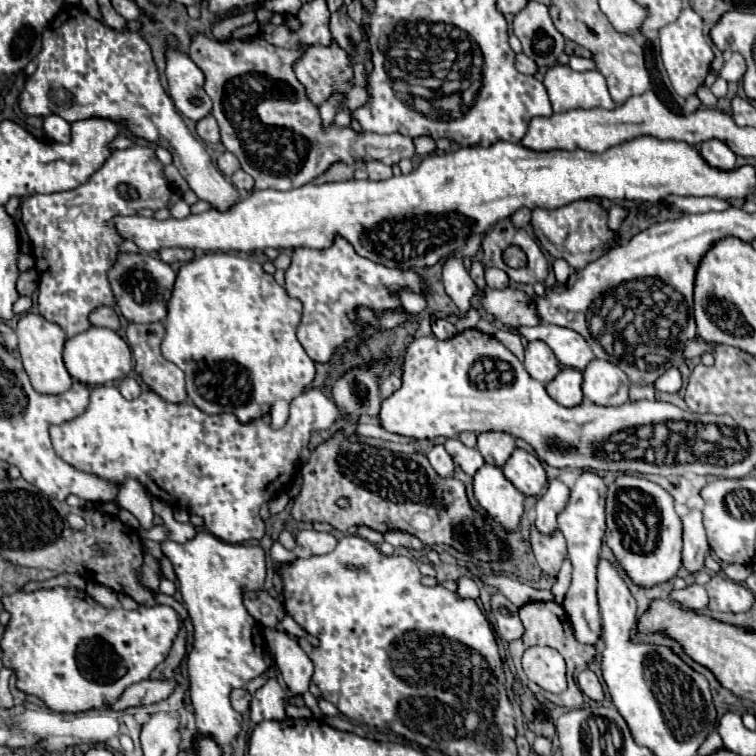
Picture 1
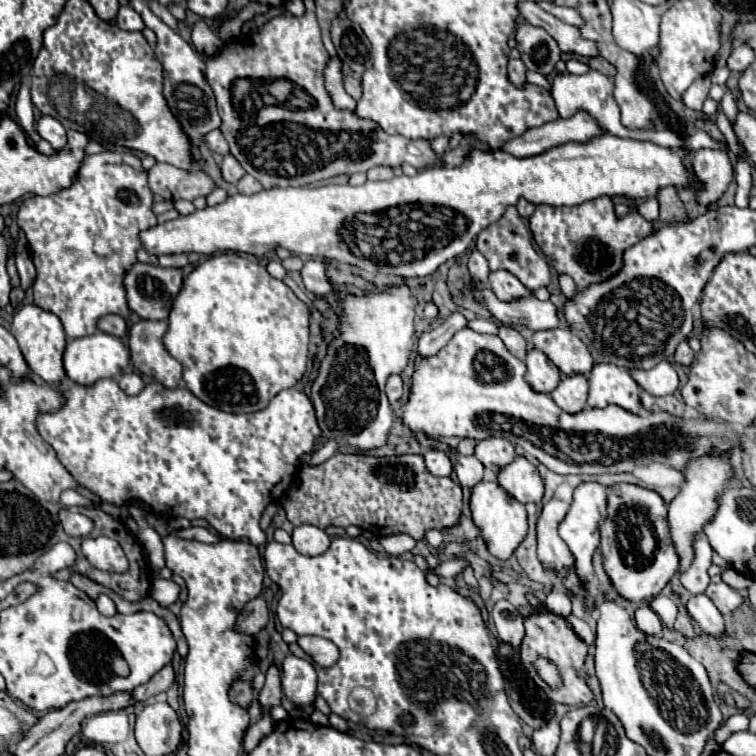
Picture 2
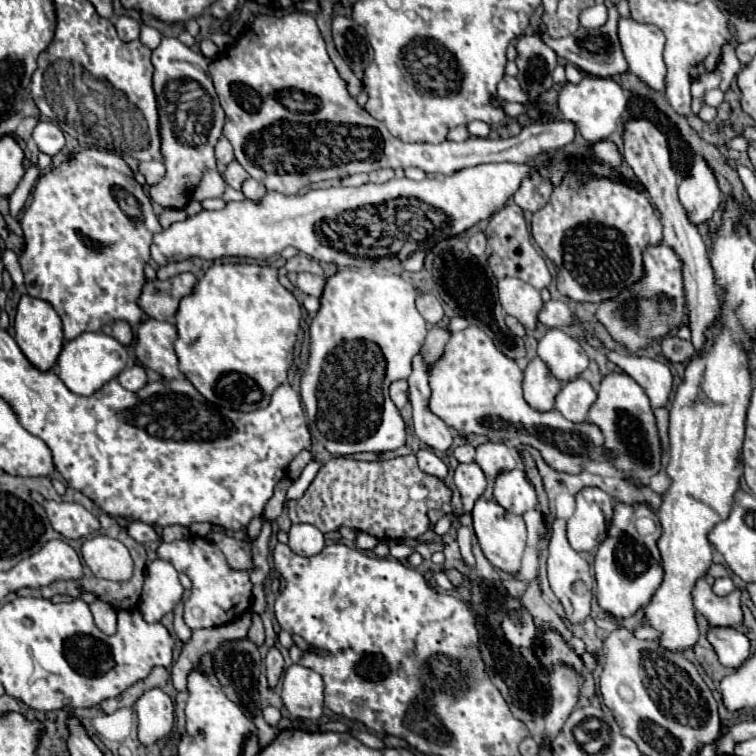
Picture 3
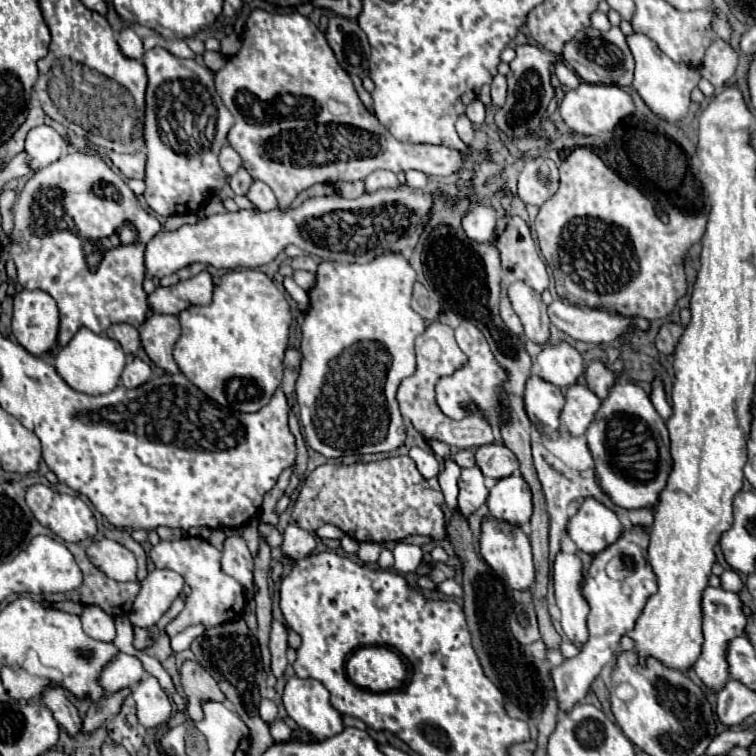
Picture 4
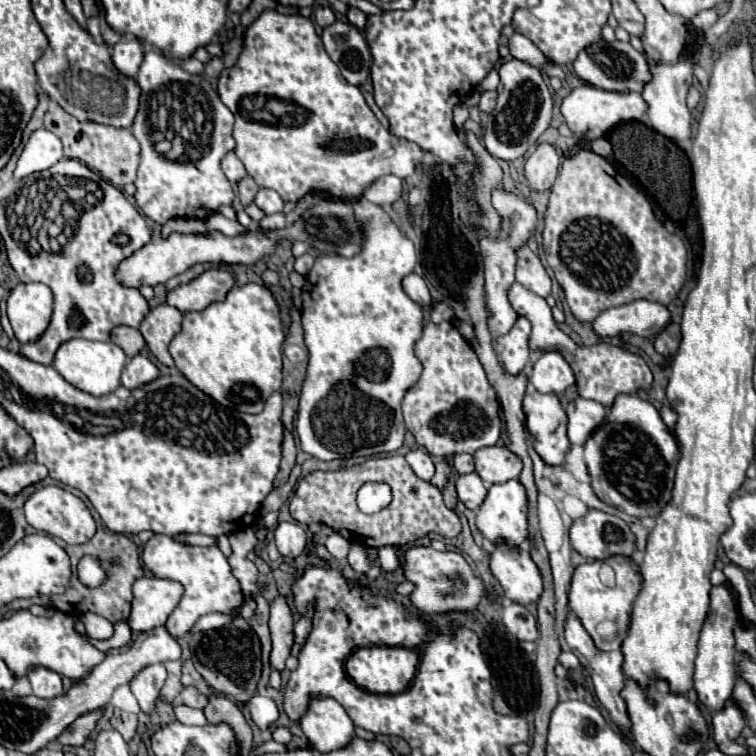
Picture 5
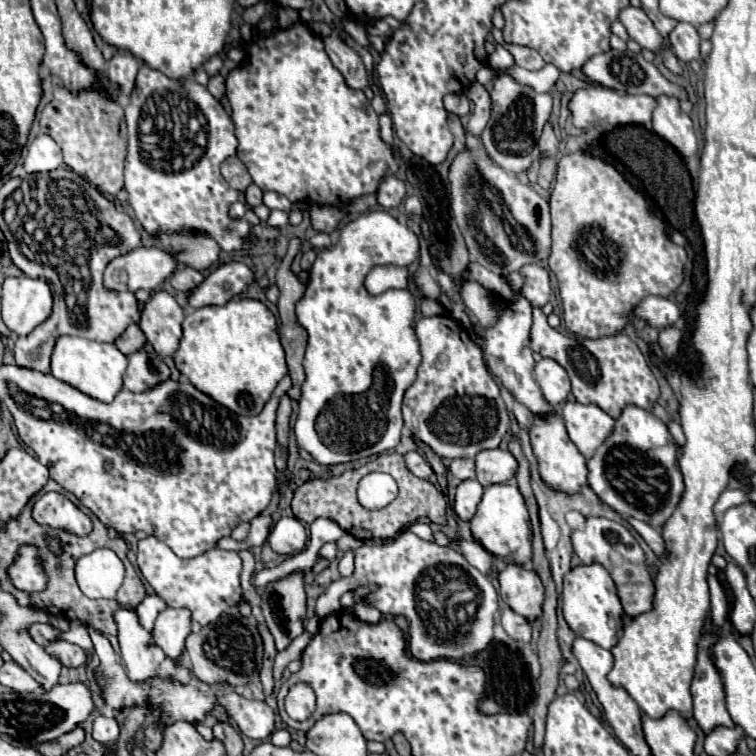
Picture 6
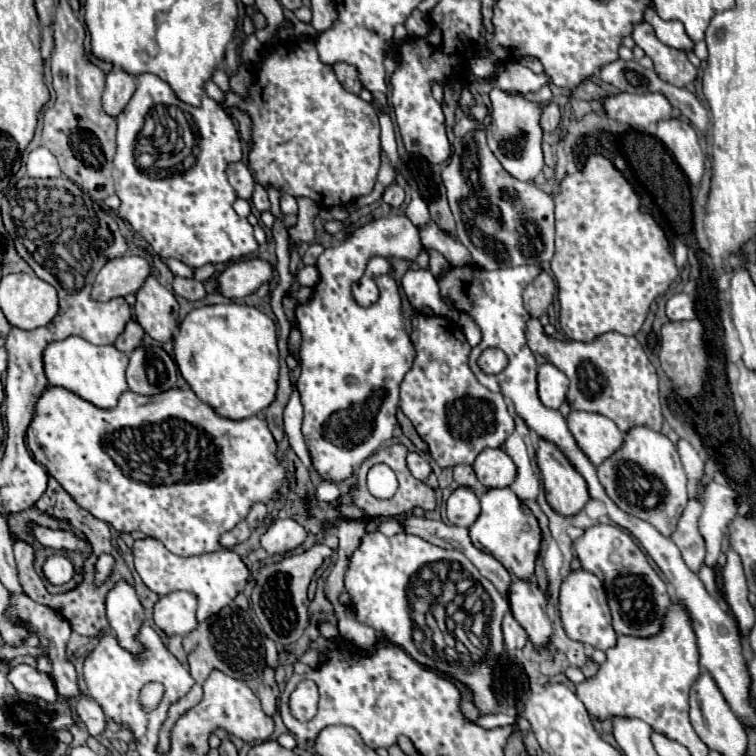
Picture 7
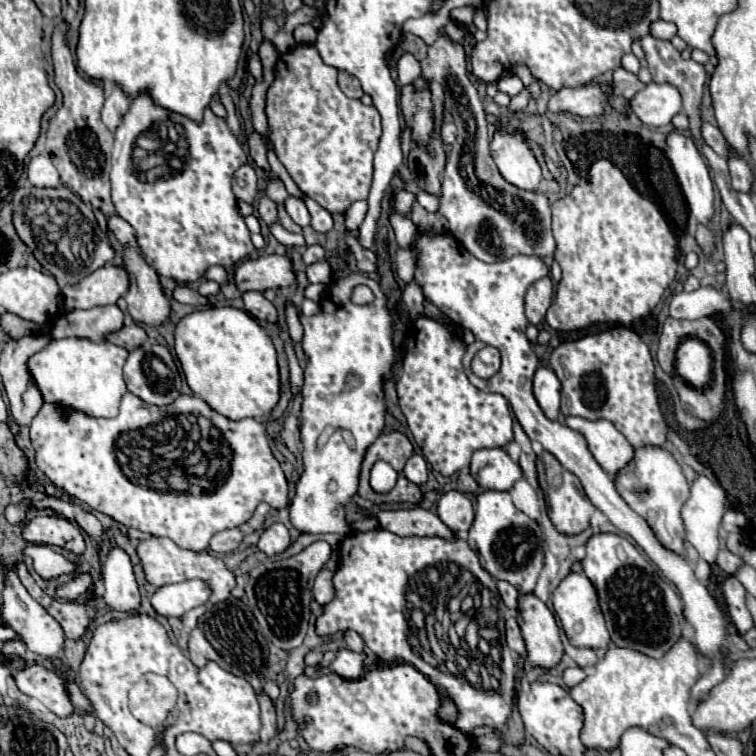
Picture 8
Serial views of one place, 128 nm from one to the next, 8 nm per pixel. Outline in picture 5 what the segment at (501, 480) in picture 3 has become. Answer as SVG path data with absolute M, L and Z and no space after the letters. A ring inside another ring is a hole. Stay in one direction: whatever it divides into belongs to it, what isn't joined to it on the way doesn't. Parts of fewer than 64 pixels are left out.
M510 480L504 484L492 484L482 506L476 512L476 528L484 538L490 542L502 542L510 546L520 546L528 538L528 500L526 500L526 490L518 480Z

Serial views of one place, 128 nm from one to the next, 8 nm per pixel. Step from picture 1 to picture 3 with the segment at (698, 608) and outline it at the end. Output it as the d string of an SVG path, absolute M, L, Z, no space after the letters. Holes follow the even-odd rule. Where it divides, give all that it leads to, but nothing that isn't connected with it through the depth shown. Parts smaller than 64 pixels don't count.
M712 628L708 640L726 668L740 668L750 658L750 640L734 628Z

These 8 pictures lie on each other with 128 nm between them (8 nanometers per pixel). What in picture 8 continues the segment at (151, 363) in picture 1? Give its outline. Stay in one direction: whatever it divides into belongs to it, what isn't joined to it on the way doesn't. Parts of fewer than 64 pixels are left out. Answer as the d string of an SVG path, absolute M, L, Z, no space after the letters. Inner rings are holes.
M124 246L122 268L130 276L130 288L124 294L124 300L128 304L128 314L134 318L134 322L150 326L166 322L170 306L160 288L158 274L144 262L142 254L136 248Z

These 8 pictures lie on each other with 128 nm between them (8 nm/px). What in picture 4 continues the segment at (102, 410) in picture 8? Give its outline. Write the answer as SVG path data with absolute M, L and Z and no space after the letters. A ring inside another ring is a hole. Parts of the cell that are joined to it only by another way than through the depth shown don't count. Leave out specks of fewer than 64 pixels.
M80 328L78 334L56 354L56 372L70 384L70 388L86 394L106 394L114 390L120 382L122 368L126 364L126 354L116 340L104 334L94 334L88 328Z

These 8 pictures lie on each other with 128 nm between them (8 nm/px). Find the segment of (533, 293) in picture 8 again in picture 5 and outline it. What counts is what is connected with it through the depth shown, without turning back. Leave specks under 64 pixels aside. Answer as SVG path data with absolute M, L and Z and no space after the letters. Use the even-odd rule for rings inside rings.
M522 246L518 250L518 264L516 264L516 282L520 282L524 288L528 288L530 292L546 298L550 294L550 276L546 272L546 268L542 266L540 258L528 248Z

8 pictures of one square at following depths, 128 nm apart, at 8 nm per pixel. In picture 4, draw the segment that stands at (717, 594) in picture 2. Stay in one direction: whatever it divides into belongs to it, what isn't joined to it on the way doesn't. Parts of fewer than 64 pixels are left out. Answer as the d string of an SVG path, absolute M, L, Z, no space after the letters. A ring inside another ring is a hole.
M724 570L724 574L720 576L720 580L722 580L722 588L726 588L730 592L740 592L742 586L744 586L740 574L734 572L734 570Z

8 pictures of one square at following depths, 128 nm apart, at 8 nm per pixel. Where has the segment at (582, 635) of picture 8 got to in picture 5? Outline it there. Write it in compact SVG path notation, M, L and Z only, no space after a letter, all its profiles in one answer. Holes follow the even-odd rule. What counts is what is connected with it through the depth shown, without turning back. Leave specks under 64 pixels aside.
M612 556L608 558L608 566L616 572L616 584L614 588L608 588L606 584L600 582L600 560L586 562L578 566L572 574L570 582L570 592L568 592L568 606L570 612L582 622L586 632L592 636L596 646L600 650L620 650L622 640L626 638L626 632L630 628L630 604L638 596L638 588L642 588L642 578L638 572L638 564L632 558L626 556ZM610 626L610 628L608 628Z

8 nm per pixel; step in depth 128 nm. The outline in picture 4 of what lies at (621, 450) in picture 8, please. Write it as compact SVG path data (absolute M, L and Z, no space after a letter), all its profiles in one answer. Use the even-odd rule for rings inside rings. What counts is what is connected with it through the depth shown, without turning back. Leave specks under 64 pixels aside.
M574 384L568 388L566 404L562 410L562 426L568 430L570 436L582 436L590 422L594 420L600 408L600 398L590 392L584 384Z

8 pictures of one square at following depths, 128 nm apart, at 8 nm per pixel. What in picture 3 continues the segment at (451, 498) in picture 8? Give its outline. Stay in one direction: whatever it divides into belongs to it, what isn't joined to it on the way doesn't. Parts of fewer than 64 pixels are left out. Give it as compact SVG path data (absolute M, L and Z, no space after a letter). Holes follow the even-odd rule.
M472 462L472 464L458 464L456 474L454 474L454 482L456 482L456 488L460 490L460 496L462 496L464 514L470 514L474 504L476 504L476 500L486 490L484 472L482 472L482 468L478 468L476 462ZM460 526L460 528L458 528L458 544L460 544L460 552L462 552L462 558L464 558L466 566L468 566L468 568L474 568L474 556L472 556L470 540L472 540L472 530L470 530L468 526Z

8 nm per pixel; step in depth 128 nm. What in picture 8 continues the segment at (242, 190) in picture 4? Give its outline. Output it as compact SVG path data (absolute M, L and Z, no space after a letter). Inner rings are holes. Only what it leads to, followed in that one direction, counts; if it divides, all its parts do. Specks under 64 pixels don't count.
M264 196L264 198L260 200L260 204L258 204L258 212L260 212L260 218L262 218L266 224L276 224L276 222L280 222L280 220L278 220L276 204L274 204L268 196Z

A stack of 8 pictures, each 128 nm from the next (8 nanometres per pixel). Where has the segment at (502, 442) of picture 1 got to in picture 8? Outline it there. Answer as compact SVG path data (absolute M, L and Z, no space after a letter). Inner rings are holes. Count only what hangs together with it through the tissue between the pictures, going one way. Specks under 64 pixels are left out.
M478 450L470 462L470 474L484 490L510 490L514 482L522 480L522 468L502 450Z

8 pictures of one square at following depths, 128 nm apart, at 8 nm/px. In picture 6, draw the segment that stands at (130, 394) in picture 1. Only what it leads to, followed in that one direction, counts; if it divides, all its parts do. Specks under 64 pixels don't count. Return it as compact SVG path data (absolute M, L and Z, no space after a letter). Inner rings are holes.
M138 350L128 356L128 368L124 372L124 388L132 392L146 392L168 378L170 368L158 354Z

